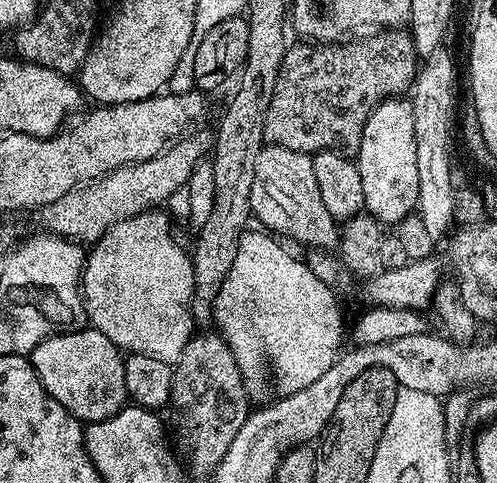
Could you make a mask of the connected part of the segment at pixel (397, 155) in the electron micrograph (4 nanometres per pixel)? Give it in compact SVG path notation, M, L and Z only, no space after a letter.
M389 99L372 112L362 131L362 143L355 163L362 175L364 209L381 226L395 226L397 221L417 208L418 170L411 100Z

